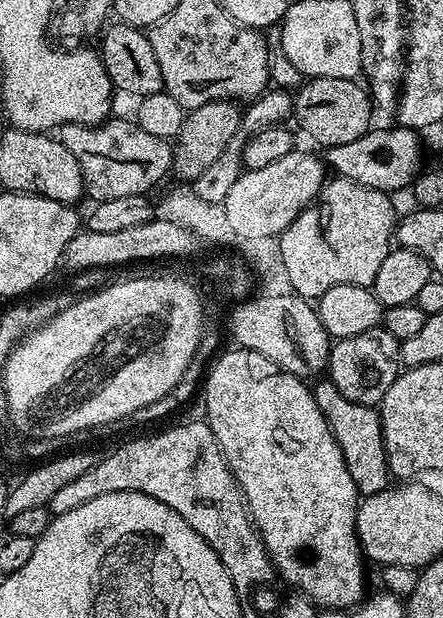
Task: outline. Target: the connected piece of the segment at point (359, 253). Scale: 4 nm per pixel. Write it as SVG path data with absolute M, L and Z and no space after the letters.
M338 176L326 180L317 200L306 205L280 236L292 292L306 299L321 297L331 287L340 285L372 286L394 241L392 196Z

